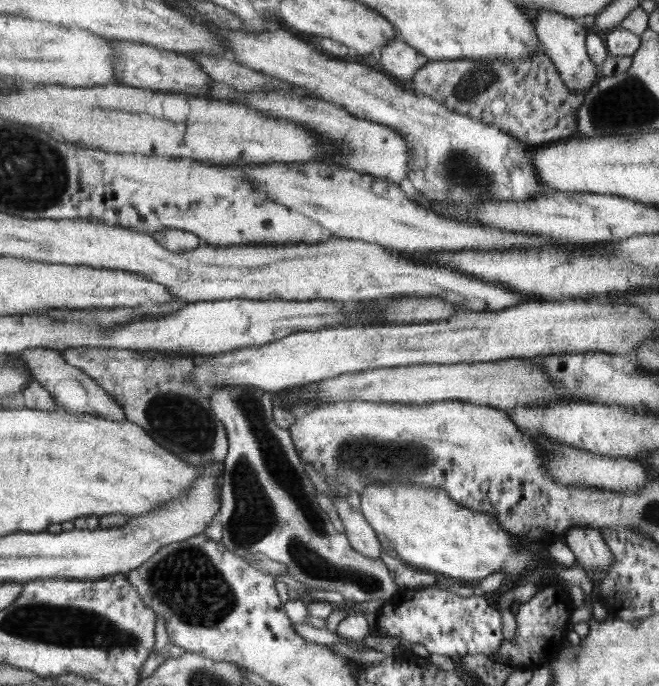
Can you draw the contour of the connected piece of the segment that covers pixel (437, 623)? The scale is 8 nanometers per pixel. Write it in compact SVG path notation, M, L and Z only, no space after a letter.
M435 585L397 592L378 611L377 629L381 636L397 636L412 644L423 644L429 653L453 659L467 654L490 655L499 651L504 640L502 614L486 598L475 595L462 598Z

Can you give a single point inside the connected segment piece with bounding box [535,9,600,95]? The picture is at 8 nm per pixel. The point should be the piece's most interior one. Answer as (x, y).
(563, 39)

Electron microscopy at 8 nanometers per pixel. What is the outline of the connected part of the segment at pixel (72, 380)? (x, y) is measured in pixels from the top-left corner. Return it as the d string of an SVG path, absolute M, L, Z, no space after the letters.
M40 347L27 348L20 353L20 357L31 376L54 397L59 408L72 413L104 417L114 422L122 422L126 419L122 407L111 394L108 394L96 380L84 374L82 370L68 364L65 357L61 355L61 351Z

